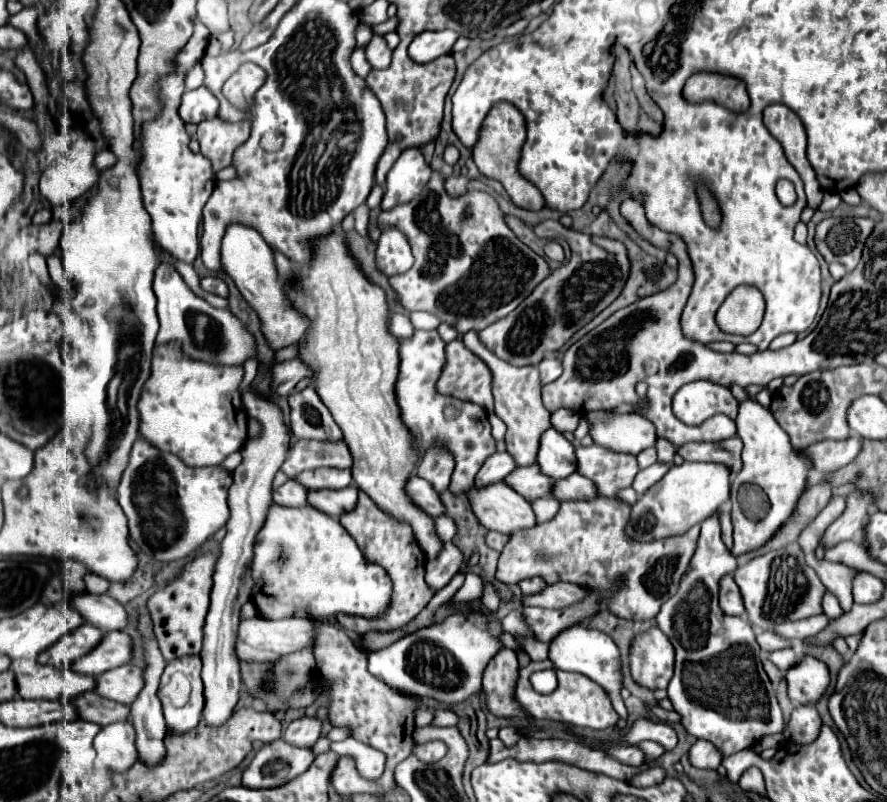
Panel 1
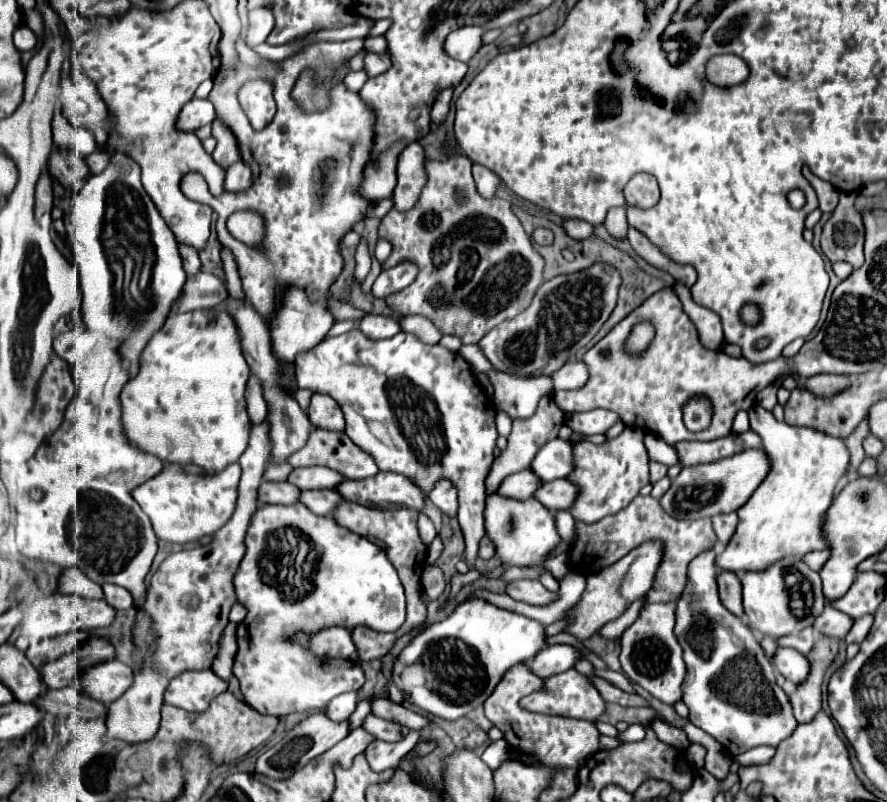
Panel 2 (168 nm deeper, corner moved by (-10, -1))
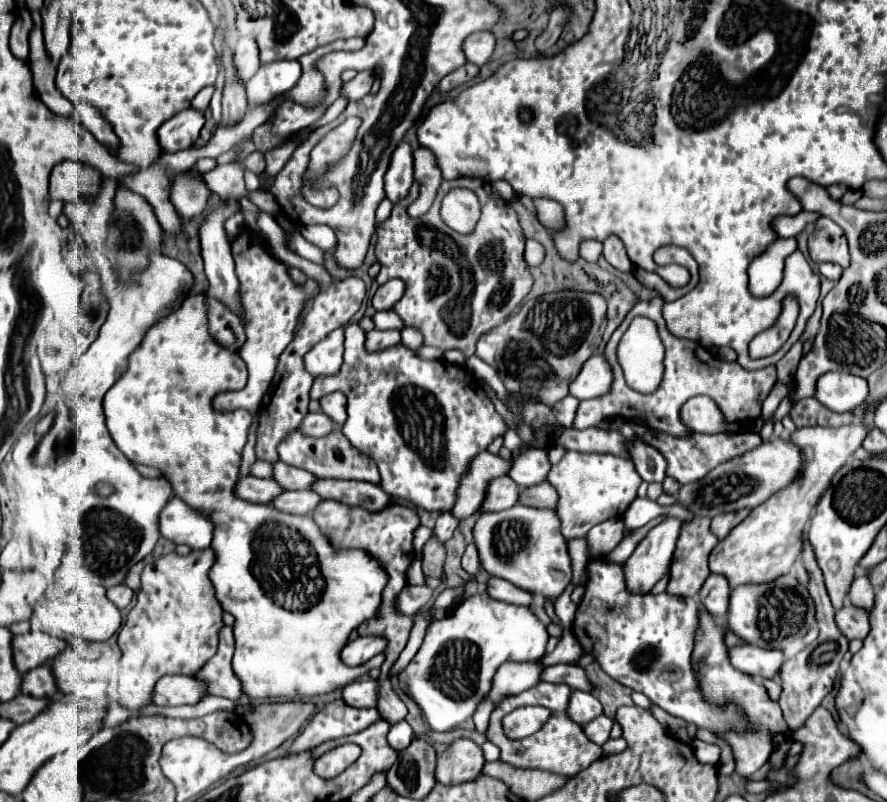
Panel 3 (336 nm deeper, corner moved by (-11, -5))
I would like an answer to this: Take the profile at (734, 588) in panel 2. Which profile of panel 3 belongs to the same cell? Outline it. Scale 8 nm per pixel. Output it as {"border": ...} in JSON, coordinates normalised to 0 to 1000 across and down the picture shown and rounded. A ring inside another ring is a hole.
{"border":[[[799,717],[788,734],[788,752],[795,757],[797,764],[802,764],[808,772],[815,772],[820,767],[820,754],[822,754],[822,727],[817,727],[817,719],[813,717]]]}

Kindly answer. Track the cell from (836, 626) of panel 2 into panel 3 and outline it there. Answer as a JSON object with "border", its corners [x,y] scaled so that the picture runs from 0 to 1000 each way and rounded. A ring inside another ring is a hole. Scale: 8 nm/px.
{"border":[[[953,754],[941,764],[944,782],[948,782],[948,789],[959,799],[959,797],[975,797],[982,787],[980,779],[980,764],[975,759]]]}

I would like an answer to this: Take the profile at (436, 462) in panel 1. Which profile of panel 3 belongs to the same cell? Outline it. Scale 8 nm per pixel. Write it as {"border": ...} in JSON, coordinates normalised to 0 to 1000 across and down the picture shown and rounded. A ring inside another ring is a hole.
{"border":[[[499,640],[493,647],[493,655],[490,655],[488,665],[490,665],[490,670],[493,670],[495,677],[504,677],[508,672],[508,667],[511,667],[513,660],[515,660],[515,647],[511,642],[506,642],[506,640]]]}

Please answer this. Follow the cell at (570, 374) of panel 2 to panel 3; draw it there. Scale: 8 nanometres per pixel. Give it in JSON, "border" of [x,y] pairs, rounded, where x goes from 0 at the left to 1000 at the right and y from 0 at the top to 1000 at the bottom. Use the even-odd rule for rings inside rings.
{"border":[[[671,440],[644,478],[641,490],[651,498],[669,498],[687,490],[691,478],[691,463],[680,440]]]}

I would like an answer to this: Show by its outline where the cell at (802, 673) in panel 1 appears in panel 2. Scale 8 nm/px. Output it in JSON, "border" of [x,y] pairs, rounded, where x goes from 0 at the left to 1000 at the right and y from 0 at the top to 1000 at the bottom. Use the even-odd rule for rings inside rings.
{"border":[[[877,807],[877,814],[875,814],[875,829],[877,829],[877,837],[891,847],[895,854],[904,854],[911,842],[913,842],[913,822],[895,809],[884,809],[884,807]]]}

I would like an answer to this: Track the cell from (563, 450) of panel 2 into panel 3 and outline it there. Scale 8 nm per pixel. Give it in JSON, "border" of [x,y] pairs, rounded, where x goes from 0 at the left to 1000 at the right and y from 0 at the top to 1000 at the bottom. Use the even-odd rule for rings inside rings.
{"border":[[[592,560],[587,567],[578,572],[572,592],[585,607],[599,607],[614,600],[614,592],[619,590],[619,585],[621,580],[619,580],[614,560]]]}

